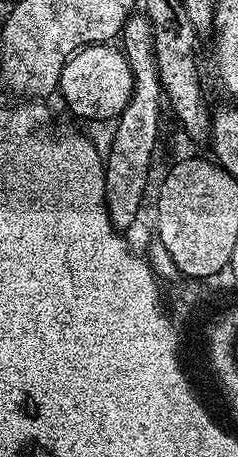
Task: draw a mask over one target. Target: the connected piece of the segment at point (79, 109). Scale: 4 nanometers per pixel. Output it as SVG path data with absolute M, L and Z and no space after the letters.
M107 42L92 44L76 51L64 65L58 91L72 114L82 119L114 121L134 98L135 86L134 74L126 56L117 46Z

